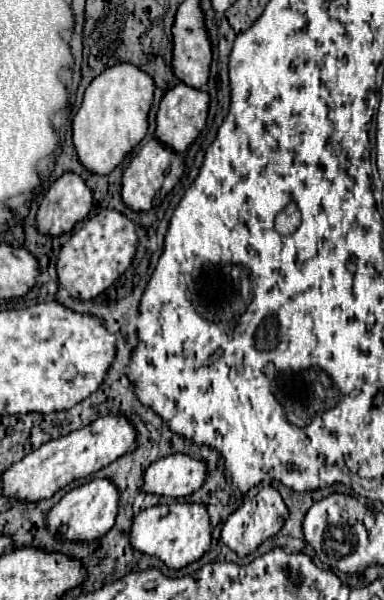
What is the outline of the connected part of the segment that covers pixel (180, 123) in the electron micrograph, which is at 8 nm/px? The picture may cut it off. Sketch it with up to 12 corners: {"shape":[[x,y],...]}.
{"shape":[[179,83],[157,111],[157,139],[183,153],[205,127],[209,93]]}

